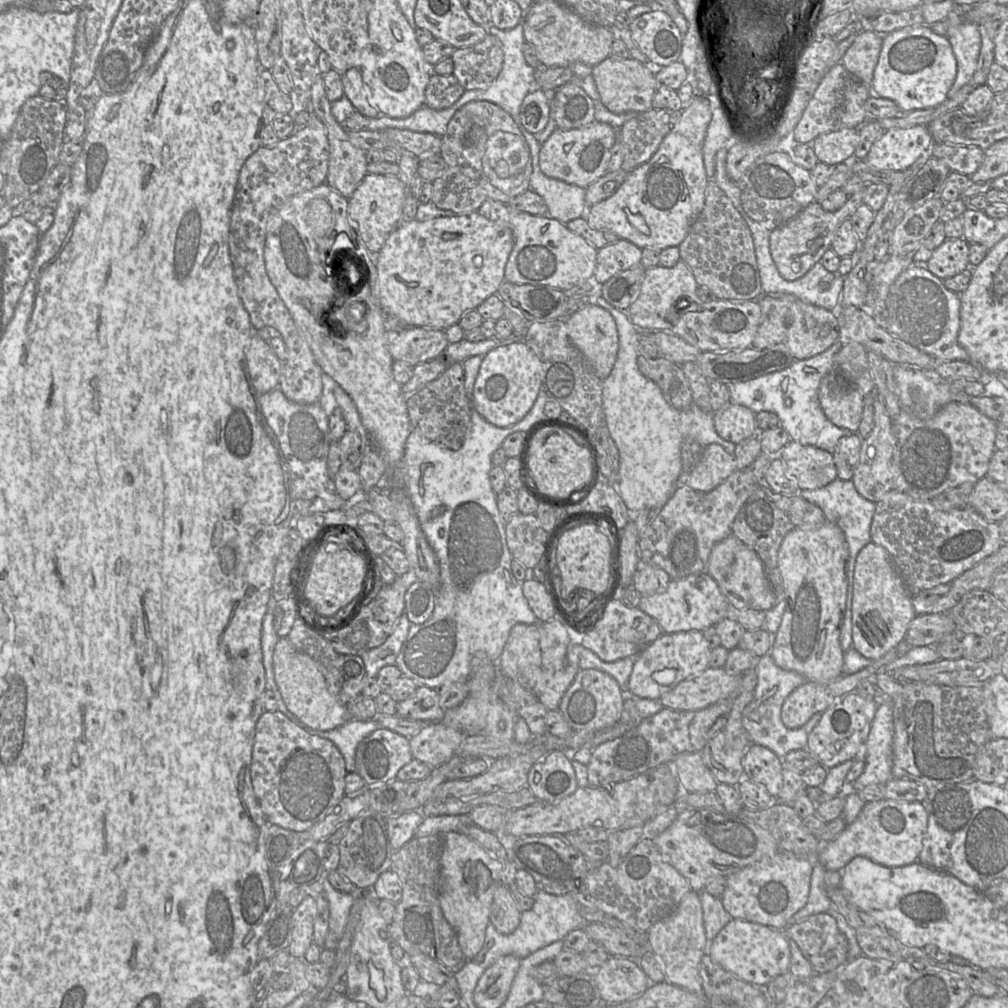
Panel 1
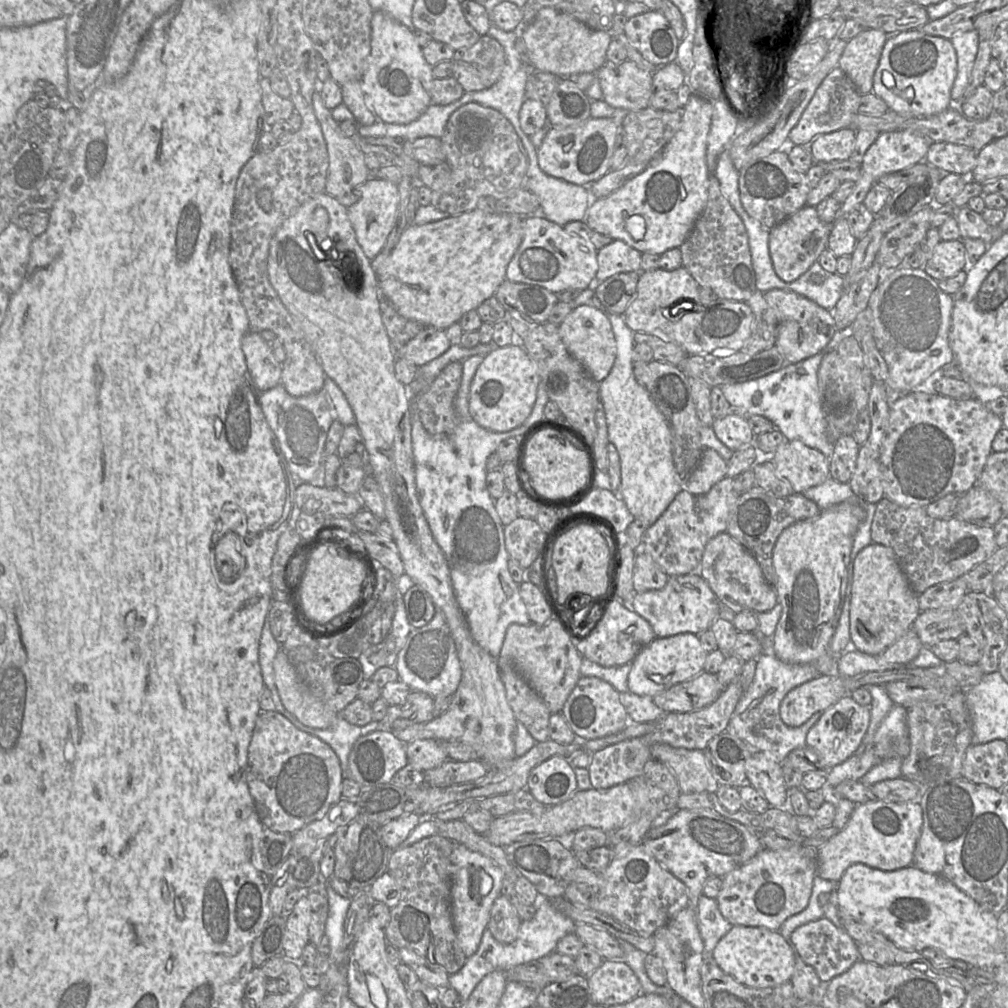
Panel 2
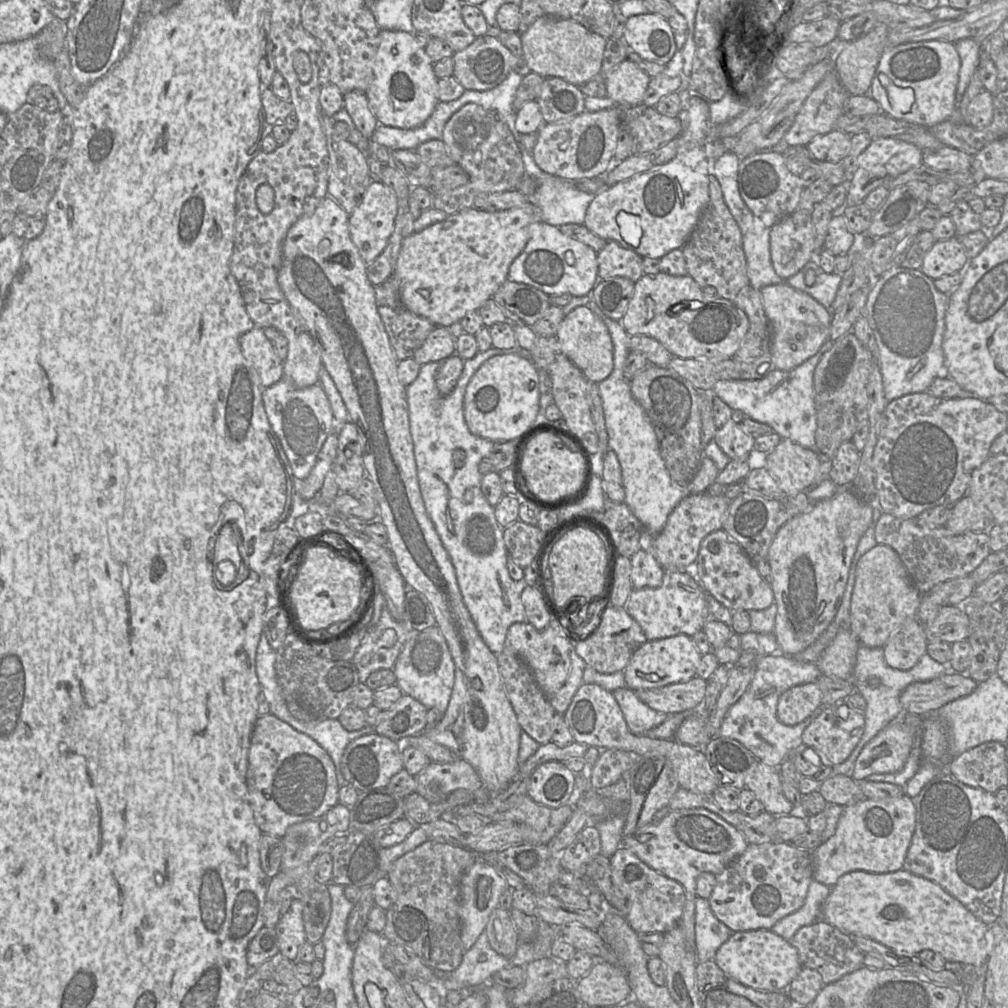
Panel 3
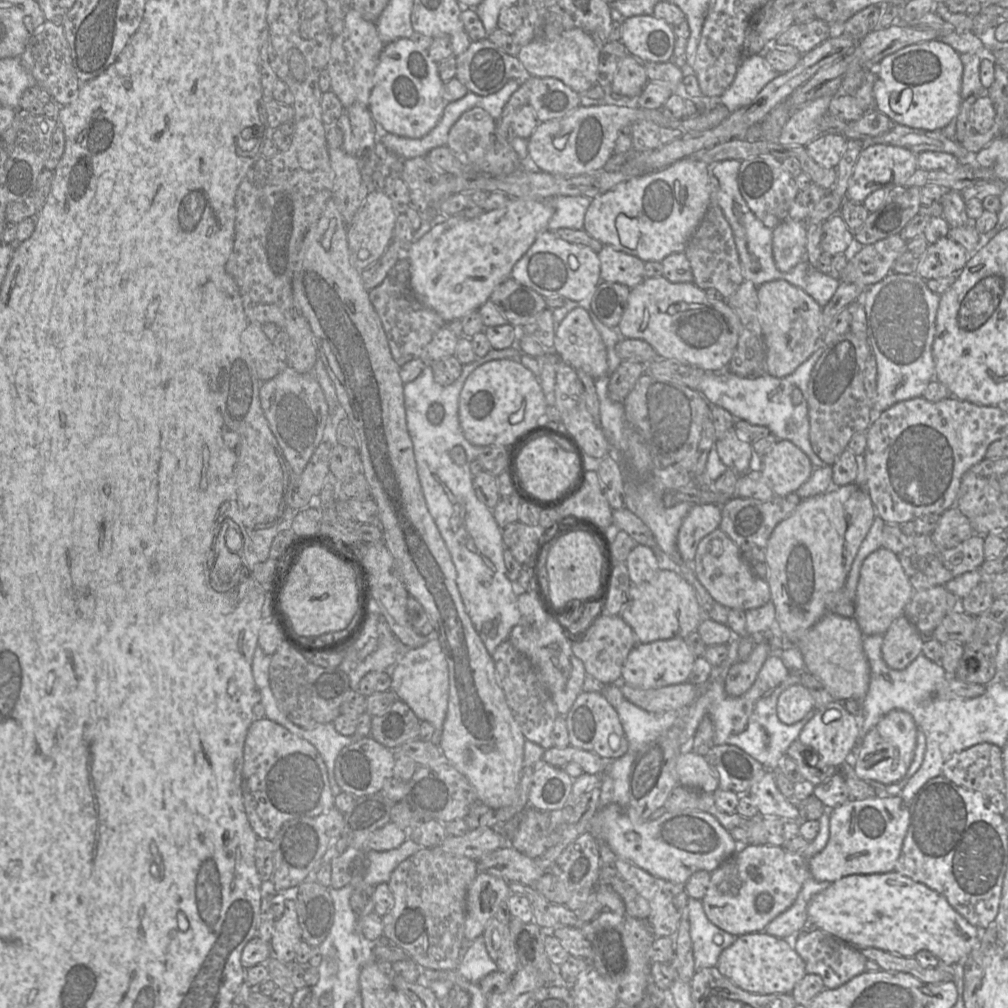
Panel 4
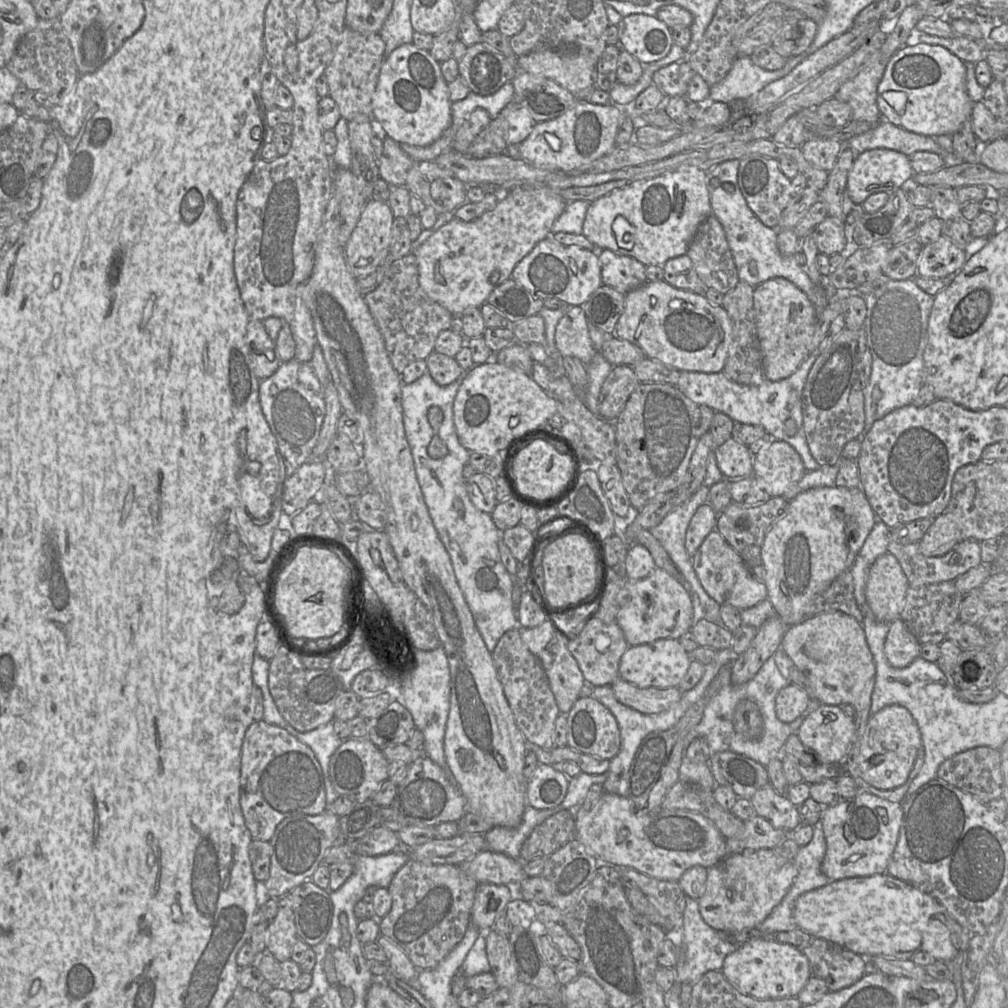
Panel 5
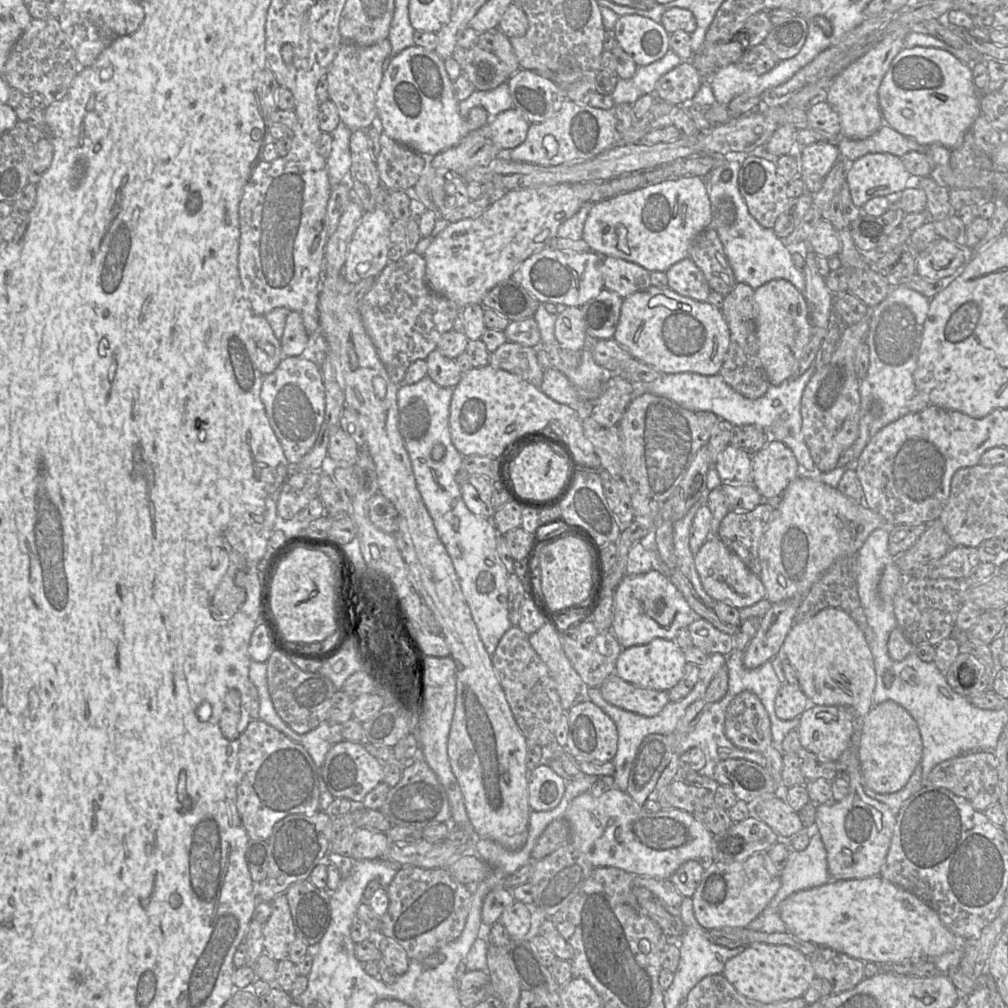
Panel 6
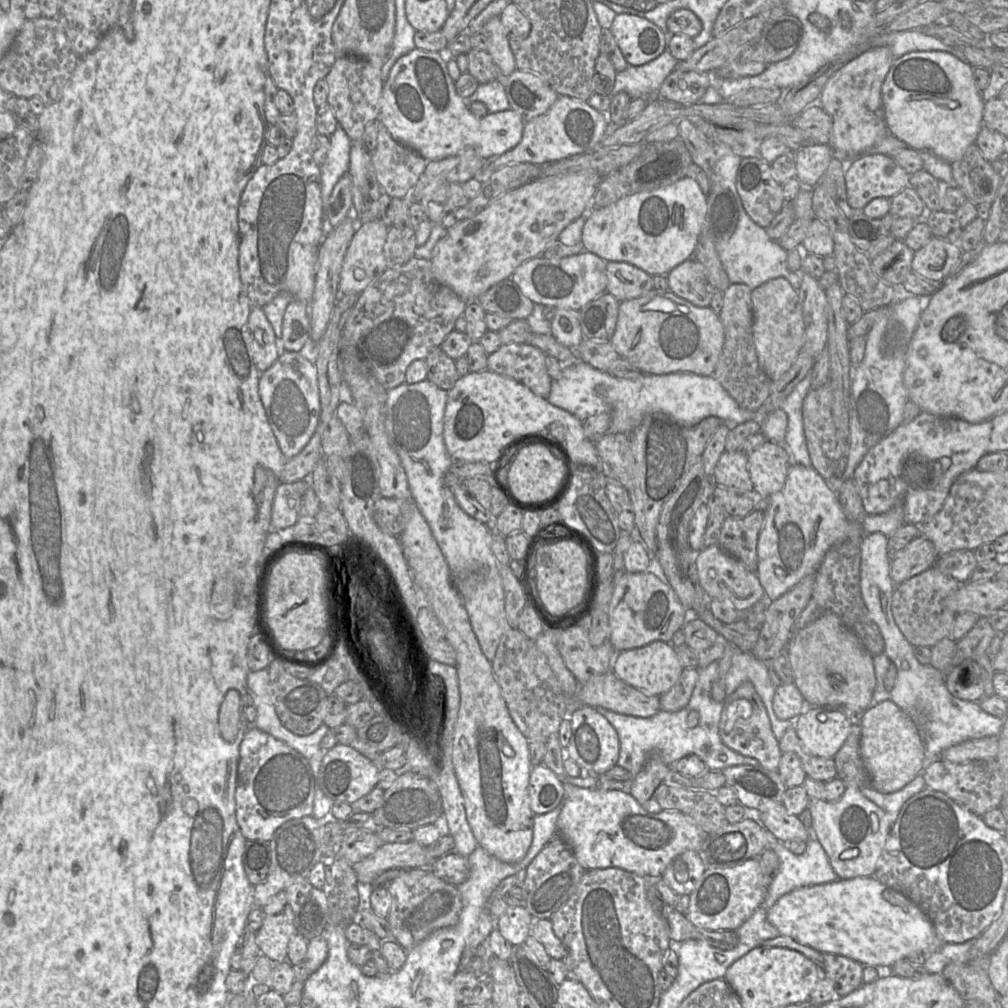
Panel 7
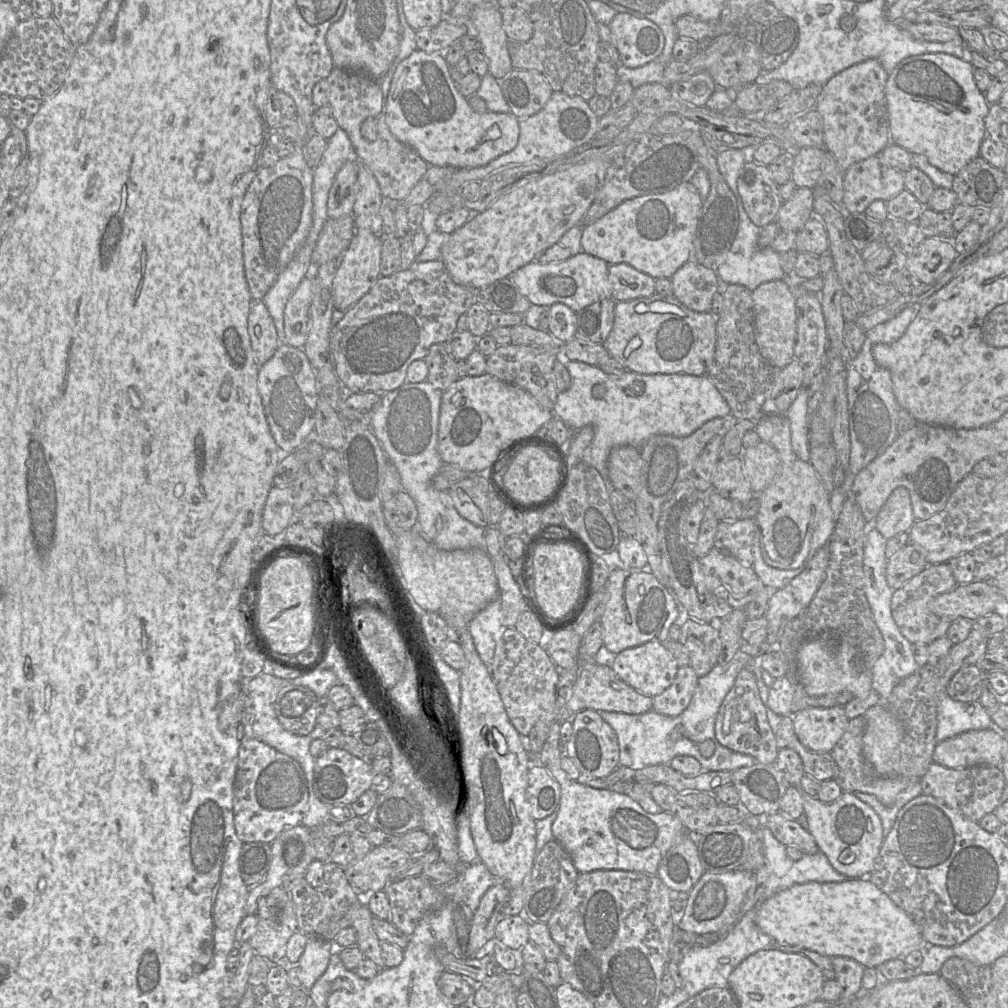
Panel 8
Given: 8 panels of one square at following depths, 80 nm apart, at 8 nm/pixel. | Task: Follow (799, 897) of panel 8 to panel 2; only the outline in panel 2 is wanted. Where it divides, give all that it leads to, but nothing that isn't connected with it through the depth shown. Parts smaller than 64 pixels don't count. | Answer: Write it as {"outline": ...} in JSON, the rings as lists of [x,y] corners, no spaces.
{"outline":[[[862,863],[852,864],[839,880],[835,898],[841,920],[865,924],[903,950],[921,952],[925,948],[934,948],[952,960],[963,960],[970,966],[980,968],[995,968],[1004,960],[1004,940],[998,926],[998,916],[982,908],[949,880],[913,865],[882,871]]]}

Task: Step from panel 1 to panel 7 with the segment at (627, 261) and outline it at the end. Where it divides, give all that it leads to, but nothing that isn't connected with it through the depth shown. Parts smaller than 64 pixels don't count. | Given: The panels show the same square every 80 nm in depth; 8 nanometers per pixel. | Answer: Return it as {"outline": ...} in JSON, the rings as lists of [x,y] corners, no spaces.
{"outline":[[[607,262],[606,291],[619,302],[640,297],[653,288],[653,277],[627,262]]]}

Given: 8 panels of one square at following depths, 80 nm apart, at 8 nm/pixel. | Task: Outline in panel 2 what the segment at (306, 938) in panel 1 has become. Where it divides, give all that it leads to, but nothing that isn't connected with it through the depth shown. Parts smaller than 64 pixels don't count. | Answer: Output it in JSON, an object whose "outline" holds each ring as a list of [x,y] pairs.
{"outline":[[[302,896],[286,917],[283,956],[287,960],[302,962],[303,949],[310,942],[308,935],[310,919],[311,904],[306,896]]]}

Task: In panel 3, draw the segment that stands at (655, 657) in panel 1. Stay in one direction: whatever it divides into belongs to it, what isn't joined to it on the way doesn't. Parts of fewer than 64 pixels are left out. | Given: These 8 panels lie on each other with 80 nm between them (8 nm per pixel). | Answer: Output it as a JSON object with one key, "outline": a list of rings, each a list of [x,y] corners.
{"outline":[[[685,634],[647,640],[632,654],[623,670],[625,687],[639,691],[686,682],[696,676],[701,657],[692,638]]]}

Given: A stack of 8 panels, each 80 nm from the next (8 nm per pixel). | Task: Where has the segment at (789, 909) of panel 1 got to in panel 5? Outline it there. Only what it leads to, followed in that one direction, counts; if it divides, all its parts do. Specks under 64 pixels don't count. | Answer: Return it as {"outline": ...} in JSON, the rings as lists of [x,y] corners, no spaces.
{"outline":[[[774,849],[727,855],[707,870],[705,892],[698,899],[700,914],[710,927],[721,932],[757,928],[782,901],[797,874],[793,860],[778,856]]]}

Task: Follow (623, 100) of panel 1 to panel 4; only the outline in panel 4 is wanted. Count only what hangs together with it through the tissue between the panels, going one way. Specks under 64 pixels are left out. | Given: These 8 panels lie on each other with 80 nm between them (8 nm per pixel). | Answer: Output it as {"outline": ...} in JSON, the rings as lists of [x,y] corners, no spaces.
{"outline":[[[627,54],[613,77],[610,89],[615,94],[637,98],[648,81],[643,63]]]}

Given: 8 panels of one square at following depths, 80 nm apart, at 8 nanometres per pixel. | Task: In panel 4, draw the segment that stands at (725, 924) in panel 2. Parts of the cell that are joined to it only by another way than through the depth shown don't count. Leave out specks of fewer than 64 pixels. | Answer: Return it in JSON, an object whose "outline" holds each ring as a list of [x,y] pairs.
{"outline":[[[689,897],[687,912],[695,971],[717,966],[720,953],[733,944],[736,936],[720,929],[707,918],[702,900]]]}

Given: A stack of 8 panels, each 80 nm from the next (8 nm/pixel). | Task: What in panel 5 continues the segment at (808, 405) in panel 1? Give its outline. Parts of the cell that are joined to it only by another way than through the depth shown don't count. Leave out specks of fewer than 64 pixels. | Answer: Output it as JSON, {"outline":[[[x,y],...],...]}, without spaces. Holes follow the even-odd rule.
{"outline":[[[818,352],[809,354],[789,377],[779,381],[770,381],[765,378],[758,386],[738,384],[729,379],[723,371],[717,373],[681,371],[675,386],[693,402],[708,406],[715,412],[722,412],[734,422],[762,426],[772,439],[787,442],[800,455],[806,472],[809,472],[819,468],[820,465],[810,453],[803,430],[802,392],[807,376],[819,354]],[[792,390],[795,390],[798,396],[793,405],[789,403]],[[789,418],[793,419],[797,426],[793,436],[785,434],[783,429],[784,422]]]}

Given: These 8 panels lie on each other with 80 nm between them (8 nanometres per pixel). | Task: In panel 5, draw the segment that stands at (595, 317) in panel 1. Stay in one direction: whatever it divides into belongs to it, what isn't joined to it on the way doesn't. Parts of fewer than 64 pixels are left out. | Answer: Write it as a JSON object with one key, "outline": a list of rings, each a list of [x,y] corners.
{"outline":[[[572,306],[559,320],[555,343],[562,356],[576,357],[587,365],[596,353],[589,335],[588,321],[581,306]]]}

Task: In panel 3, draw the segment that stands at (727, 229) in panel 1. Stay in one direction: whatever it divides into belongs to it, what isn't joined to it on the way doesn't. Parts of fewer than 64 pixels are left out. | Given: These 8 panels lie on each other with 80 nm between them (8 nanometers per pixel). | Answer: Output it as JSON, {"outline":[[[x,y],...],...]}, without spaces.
{"outline":[[[709,175],[709,201],[681,250],[686,262],[687,275],[691,276],[701,288],[705,286],[716,288],[721,298],[732,301],[743,287],[750,284],[742,234],[724,201],[715,175]]]}

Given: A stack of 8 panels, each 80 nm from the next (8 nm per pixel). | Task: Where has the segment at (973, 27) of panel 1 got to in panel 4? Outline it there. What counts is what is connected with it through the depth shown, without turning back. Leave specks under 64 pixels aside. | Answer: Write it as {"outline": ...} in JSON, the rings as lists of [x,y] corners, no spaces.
{"outline":[[[953,32],[953,33],[950,33],[948,35],[945,35],[939,39],[935,39],[935,40],[940,40],[946,44],[948,44],[949,46],[951,46],[955,51],[957,51],[959,54],[960,54],[960,59],[961,59],[961,62],[963,64],[963,76],[962,76],[962,86],[961,86],[961,98],[964,100],[966,99],[967,97],[969,97],[970,95],[976,95],[976,96],[979,96],[980,94],[983,94],[983,93],[986,93],[986,90],[983,88],[983,85],[981,83],[981,80],[980,80],[980,63],[981,63],[981,60],[983,58],[983,56],[985,54],[988,54],[988,41],[986,39],[986,37],[979,37],[977,35],[975,35],[974,33],[972,32]]]}

